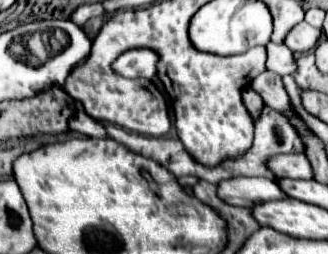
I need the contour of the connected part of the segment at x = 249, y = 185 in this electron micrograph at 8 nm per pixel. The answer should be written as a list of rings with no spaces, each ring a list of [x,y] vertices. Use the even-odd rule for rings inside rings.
[[[234,177],[218,183],[218,197],[236,207],[254,207],[268,199],[286,197],[276,181],[262,177]]]

